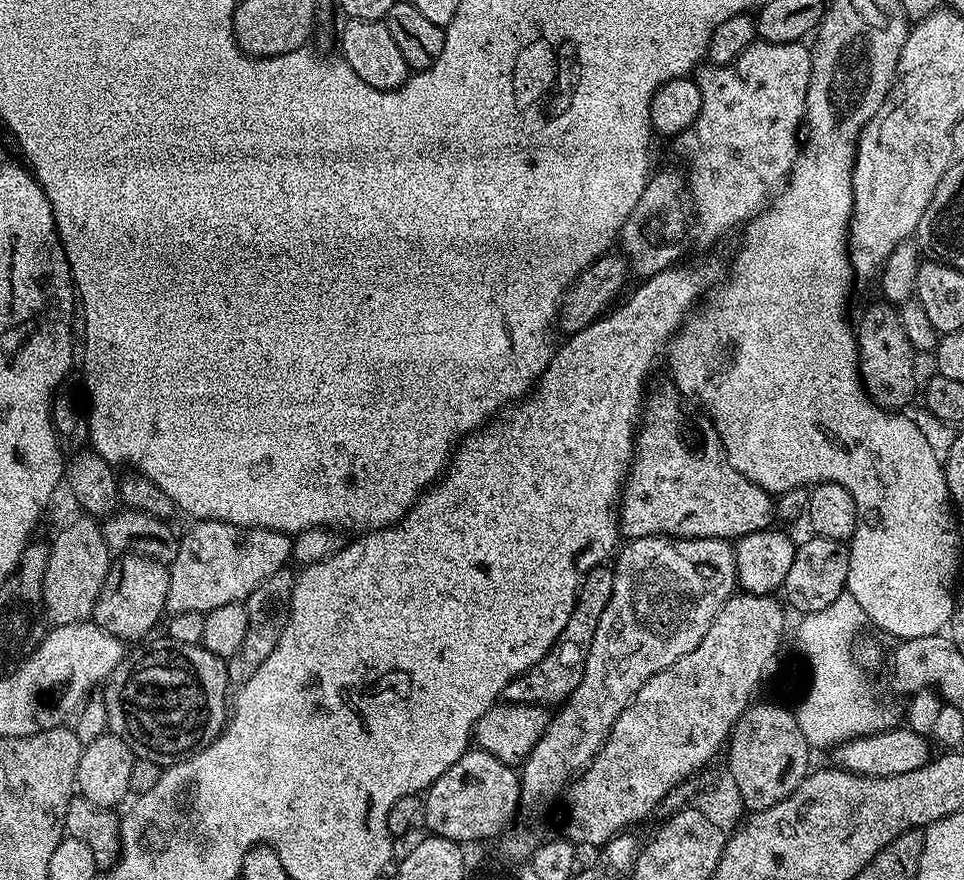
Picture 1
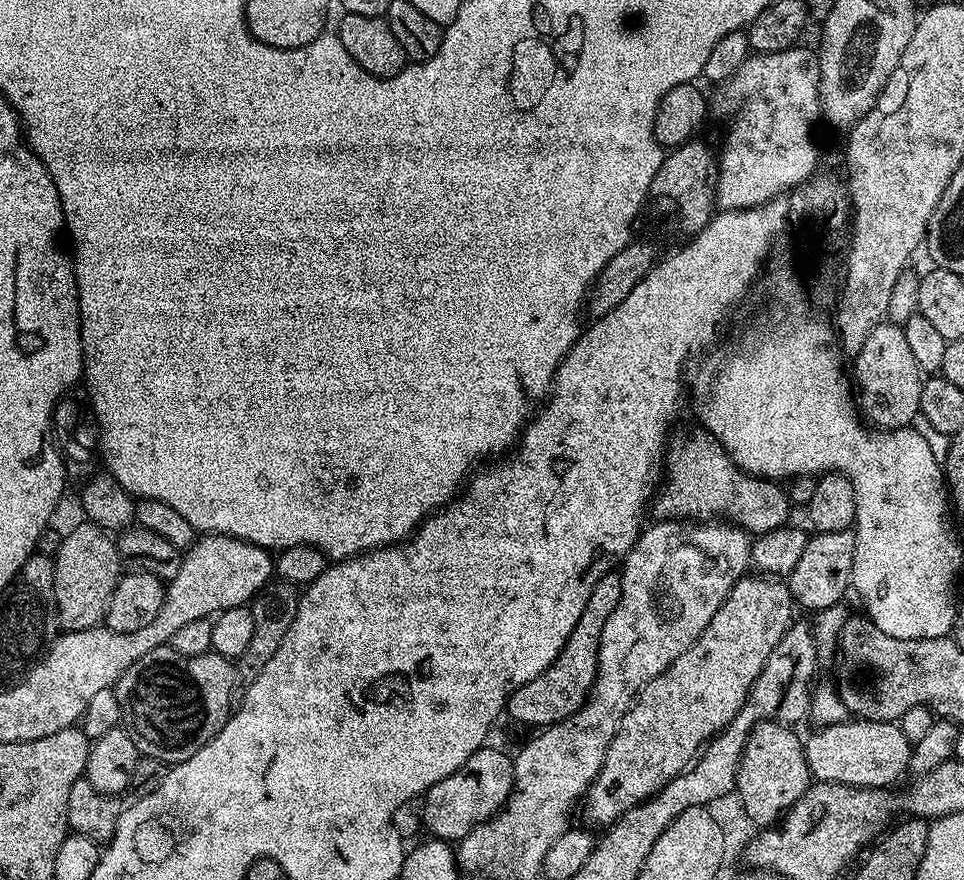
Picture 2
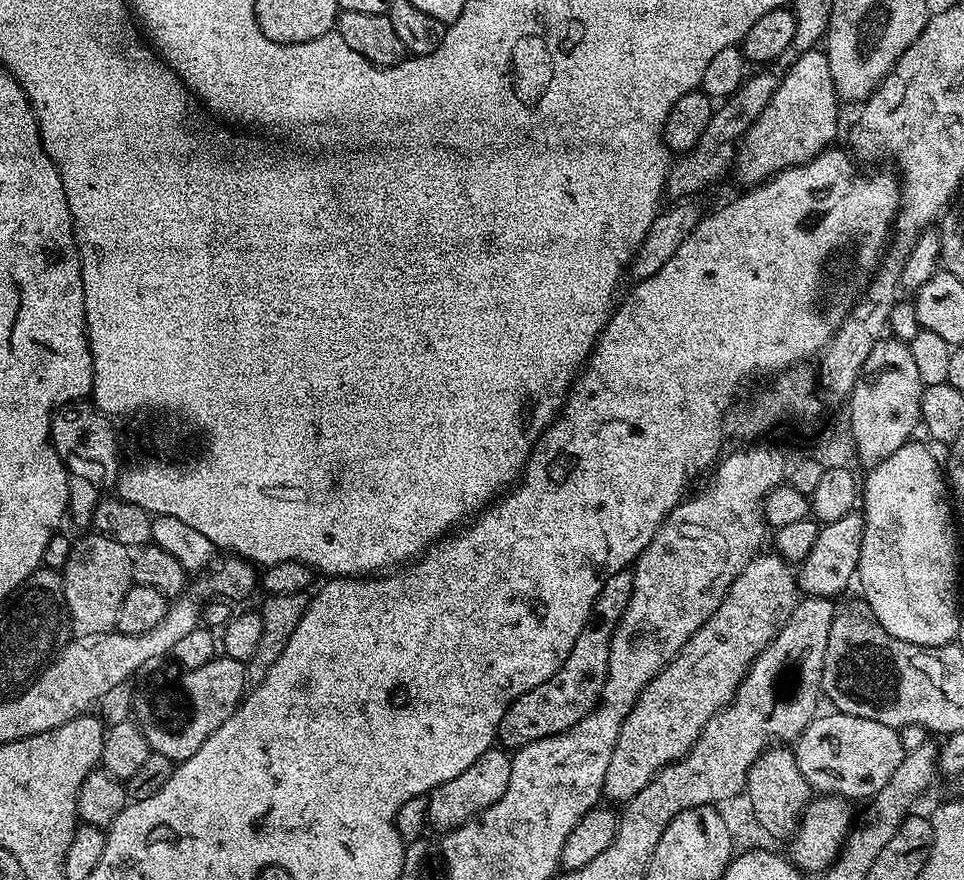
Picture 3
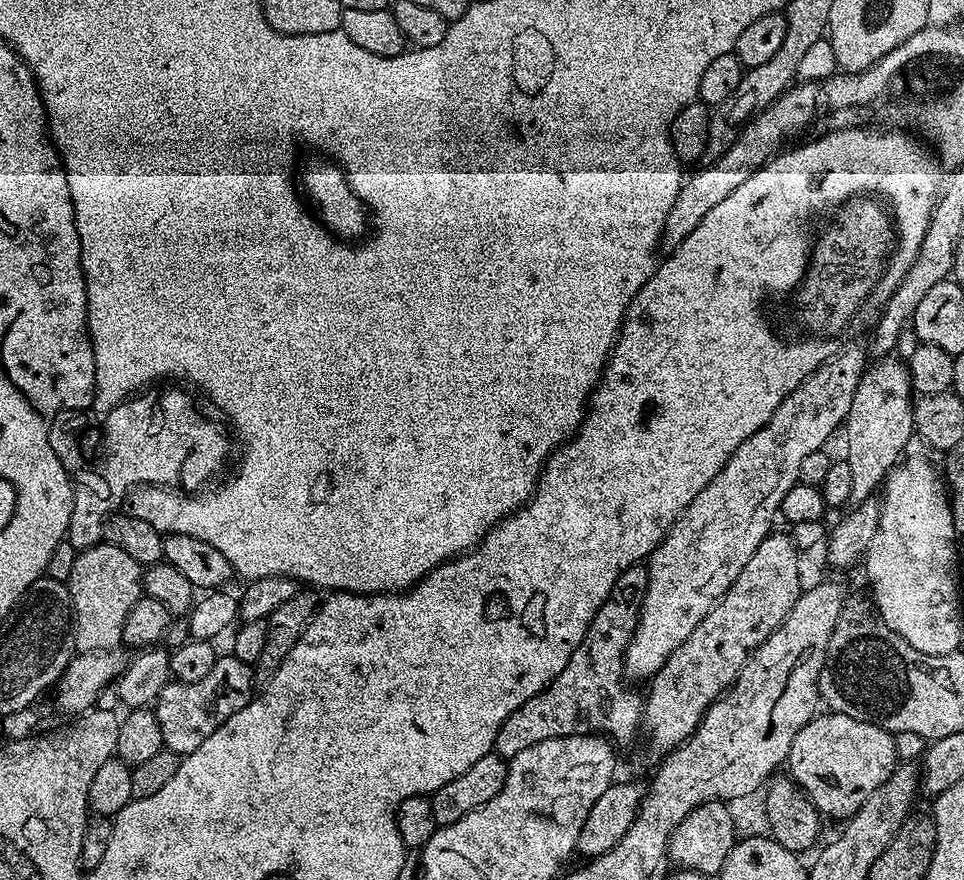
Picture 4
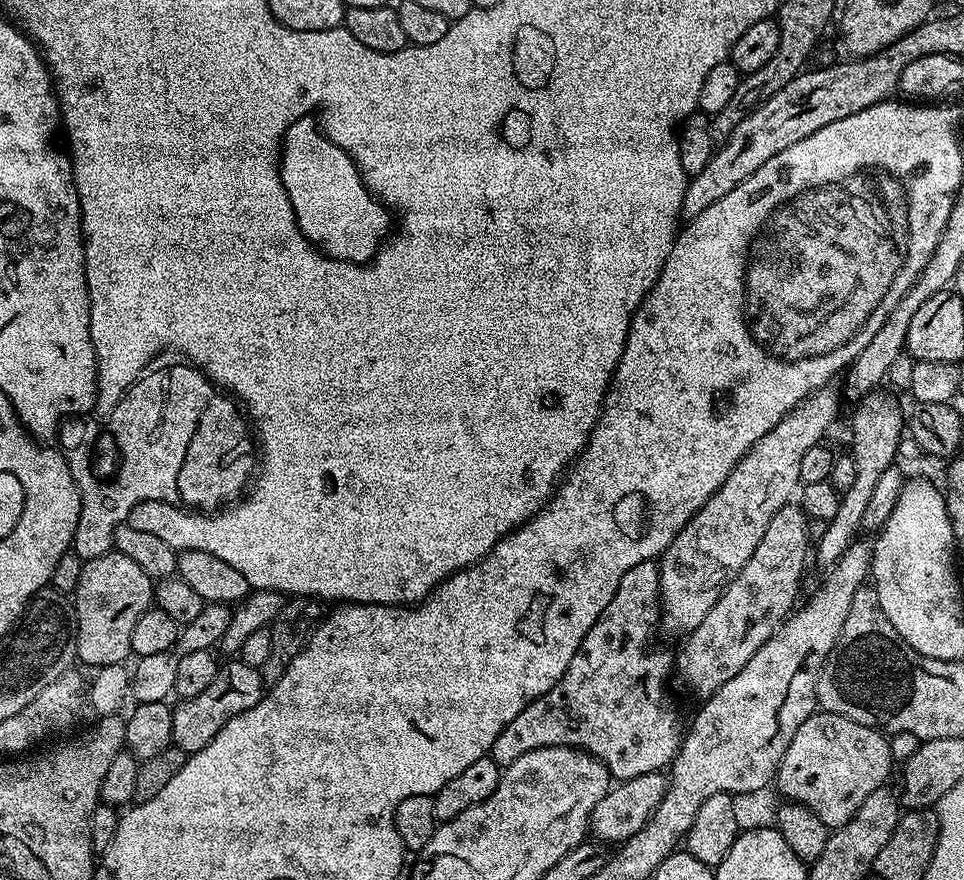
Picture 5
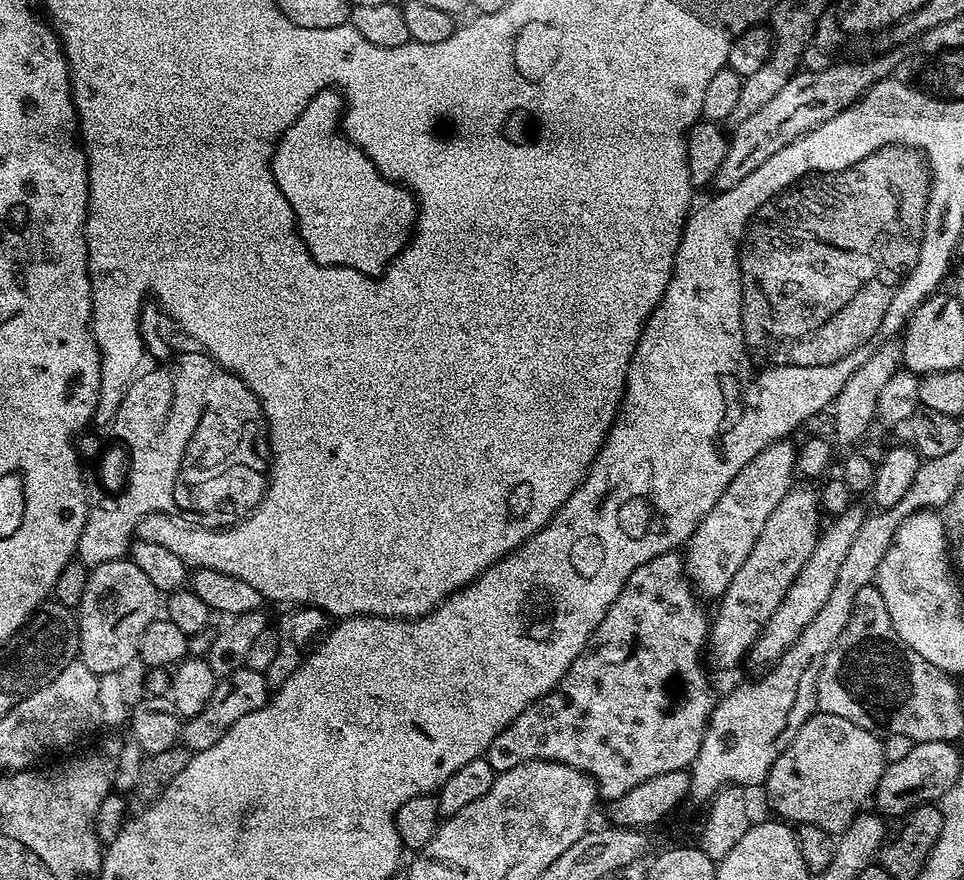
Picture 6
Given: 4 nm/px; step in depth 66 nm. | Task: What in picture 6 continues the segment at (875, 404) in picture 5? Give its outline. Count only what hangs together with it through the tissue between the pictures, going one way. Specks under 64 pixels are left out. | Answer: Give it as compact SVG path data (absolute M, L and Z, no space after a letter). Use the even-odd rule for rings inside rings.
M859 506L847 508L831 521L829 528L827 525L821 531L814 551L810 553L810 558L806 558L806 566L798 570L798 578L794 578L794 582L790 582L790 590L786 590L786 598L782 598L778 610L770 614L770 622L766 622L762 634L753 642L750 660L756 664L764 664L763 666L775 664L776 659L796 641L798 634L802 634L802 630L806 630L806 626L814 620L814 614L822 610L826 598L830 598L830 590L834 590L834 582L838 582L838 569L846 559L846 553L850 551L865 515L865 509L862 510Z

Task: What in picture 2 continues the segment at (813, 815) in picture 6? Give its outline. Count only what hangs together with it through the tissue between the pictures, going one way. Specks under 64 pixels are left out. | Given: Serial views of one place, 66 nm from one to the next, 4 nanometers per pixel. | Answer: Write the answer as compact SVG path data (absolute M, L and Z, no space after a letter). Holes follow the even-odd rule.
M845 718L839 724L820 726L812 737L807 737L804 753L808 769L812 771L813 781L826 784L849 784L855 788L886 788L895 785L900 775L908 772L913 744L902 734L899 723L886 720L866 720Z

